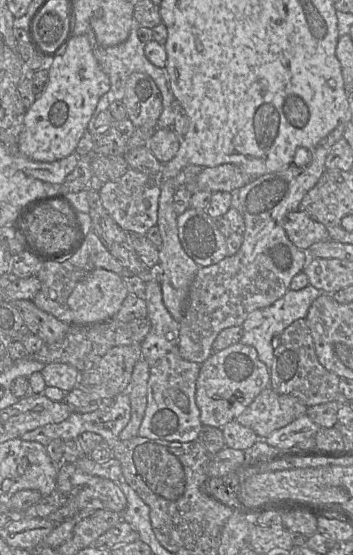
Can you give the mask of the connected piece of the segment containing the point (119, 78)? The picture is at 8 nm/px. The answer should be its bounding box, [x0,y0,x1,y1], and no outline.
[87,19,174,131]

